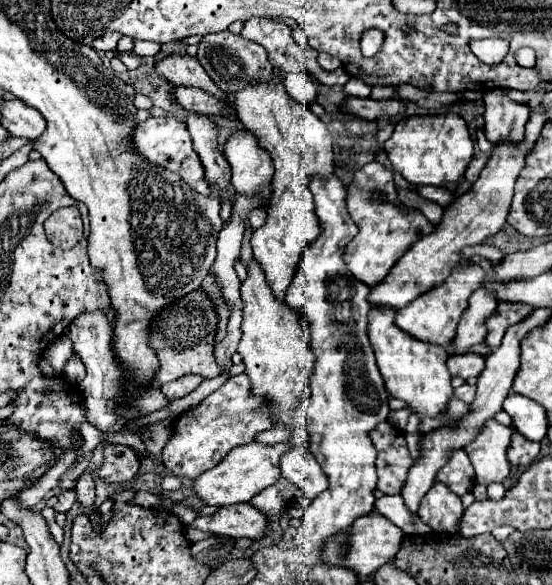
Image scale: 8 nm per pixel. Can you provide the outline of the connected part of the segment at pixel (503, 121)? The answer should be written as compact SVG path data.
M505 89L485 93L485 137L495 145L501 141L523 141L529 107L513 101Z

